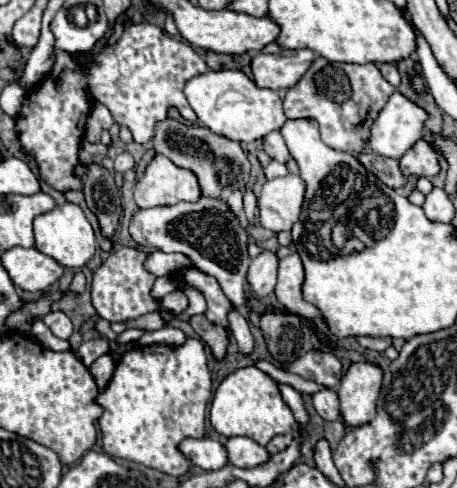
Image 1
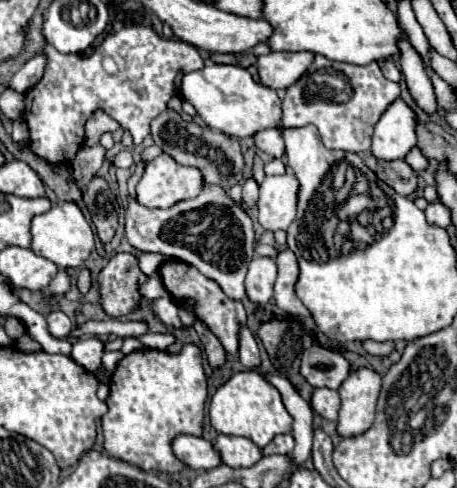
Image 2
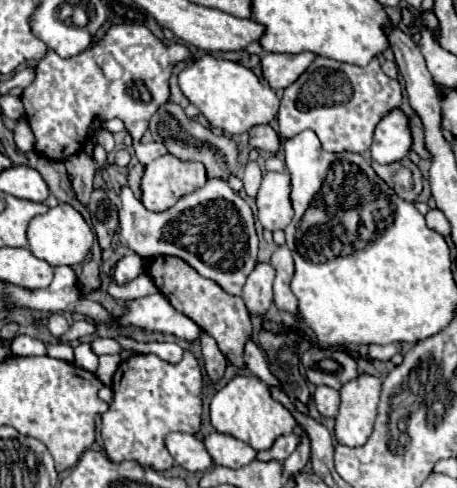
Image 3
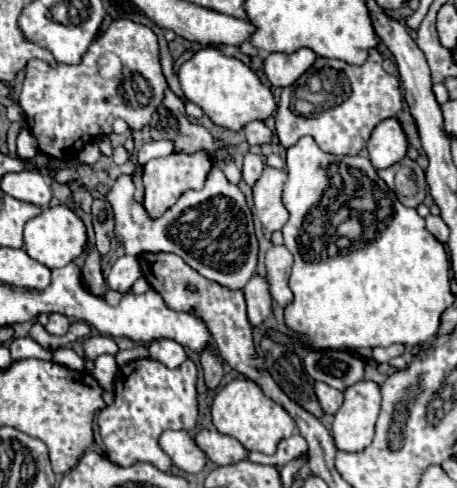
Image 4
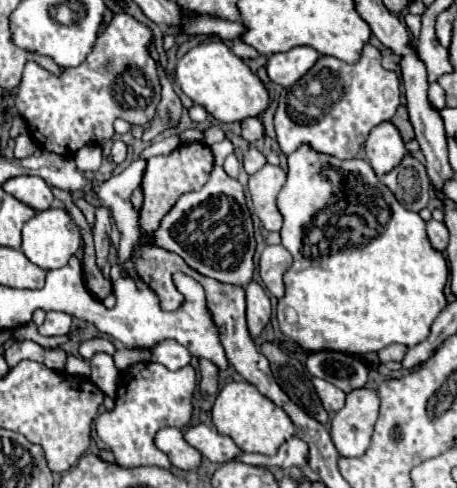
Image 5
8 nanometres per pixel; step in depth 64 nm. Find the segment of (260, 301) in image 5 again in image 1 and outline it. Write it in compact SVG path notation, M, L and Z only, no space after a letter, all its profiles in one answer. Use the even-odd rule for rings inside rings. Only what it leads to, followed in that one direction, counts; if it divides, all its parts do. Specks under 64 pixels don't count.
M262 252L258 254L248 268L248 284L250 290L262 298L270 294L276 286L276 272L278 272L278 256L272 252Z

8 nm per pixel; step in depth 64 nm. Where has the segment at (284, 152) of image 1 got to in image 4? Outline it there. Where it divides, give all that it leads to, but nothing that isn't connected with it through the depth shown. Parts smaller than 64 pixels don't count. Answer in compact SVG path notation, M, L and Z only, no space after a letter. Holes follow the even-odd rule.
M250 122L244 128L250 146L264 146L272 142L272 130L264 122Z

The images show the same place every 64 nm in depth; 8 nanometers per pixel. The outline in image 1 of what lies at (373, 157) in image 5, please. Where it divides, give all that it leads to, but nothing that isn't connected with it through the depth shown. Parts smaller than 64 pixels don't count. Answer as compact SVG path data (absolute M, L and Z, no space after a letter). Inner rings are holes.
M394 92L370 128L370 150L382 156L400 158L412 144L422 138L428 112Z

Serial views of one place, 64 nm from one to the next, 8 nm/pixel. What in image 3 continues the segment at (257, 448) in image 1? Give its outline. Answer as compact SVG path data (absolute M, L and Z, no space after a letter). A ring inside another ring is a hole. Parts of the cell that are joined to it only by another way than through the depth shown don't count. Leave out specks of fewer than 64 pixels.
M214 432L204 440L206 450L214 458L216 464L228 466L228 468L240 468L256 460L256 450L250 444L244 444L242 440L236 440L234 436Z

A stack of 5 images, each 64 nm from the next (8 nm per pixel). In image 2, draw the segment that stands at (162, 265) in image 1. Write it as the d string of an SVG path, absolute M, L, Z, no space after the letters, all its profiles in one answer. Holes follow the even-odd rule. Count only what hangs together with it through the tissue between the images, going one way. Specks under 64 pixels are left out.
M138 252L138 260L140 260L140 270L146 276L156 276L156 268L160 268L160 264L164 264L164 260L174 260L174 258L150 254L150 252Z

